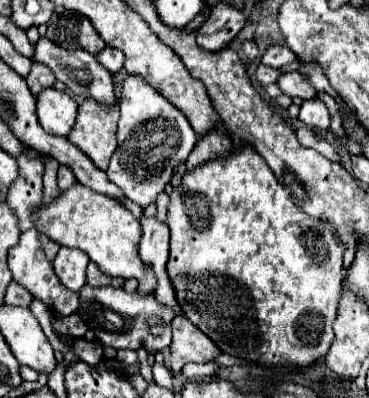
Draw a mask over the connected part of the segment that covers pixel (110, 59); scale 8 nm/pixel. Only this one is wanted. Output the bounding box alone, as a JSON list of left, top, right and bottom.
[96,47,124,73]

